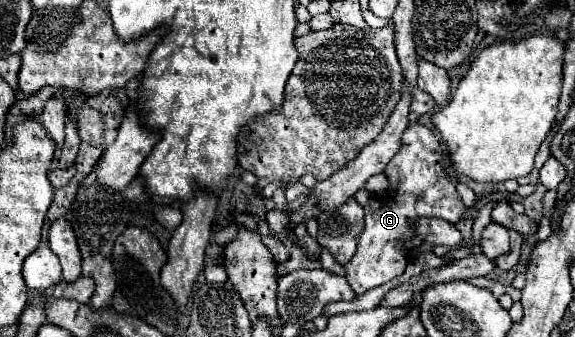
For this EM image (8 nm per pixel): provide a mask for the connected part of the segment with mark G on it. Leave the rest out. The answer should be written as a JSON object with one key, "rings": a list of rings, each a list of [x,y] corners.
{"rings":[[[413,123],[405,129],[401,149],[385,167],[389,189],[383,199],[371,197],[365,205],[365,229],[359,237],[357,251],[349,263],[343,265],[345,277],[357,295],[375,289],[391,279],[403,275],[409,265],[405,243],[415,235],[415,221],[421,217],[441,217],[449,223],[457,223],[467,211],[451,177],[443,165],[443,147],[439,137],[421,123]]]}

